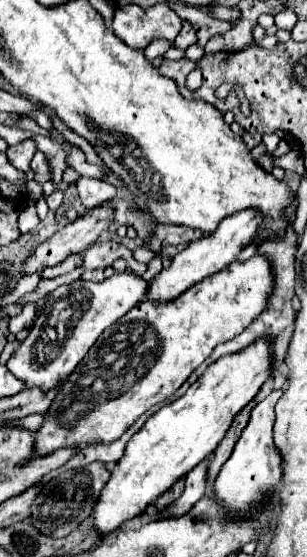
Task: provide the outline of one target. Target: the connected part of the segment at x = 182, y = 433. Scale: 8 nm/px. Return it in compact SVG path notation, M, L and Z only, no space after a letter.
M270 343L246 347L242 355L226 355L212 363L202 379L170 405L154 413L128 441L122 459L110 469L110 481L94 505L92 527L108 535L124 521L142 515L164 491L210 455L230 429L236 413L248 405L270 377Z

